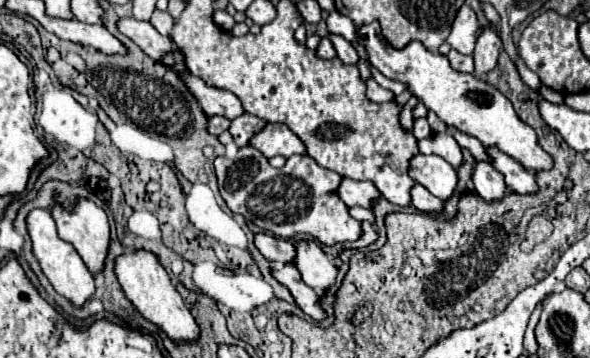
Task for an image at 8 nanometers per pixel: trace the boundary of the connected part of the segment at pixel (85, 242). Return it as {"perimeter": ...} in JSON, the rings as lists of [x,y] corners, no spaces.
{"perimeter":[[[80,199],[76,203],[76,207],[74,207],[74,213],[66,211],[60,205],[54,205],[52,207],[52,217],[56,221],[58,235],[64,241],[74,245],[74,249],[78,251],[78,255],[86,263],[88,271],[92,275],[102,275],[104,263],[106,263],[106,255],[108,255],[108,247],[110,247],[110,227],[108,227],[108,217],[106,217],[104,209],[100,209],[96,203],[92,203],[88,199]]]}

